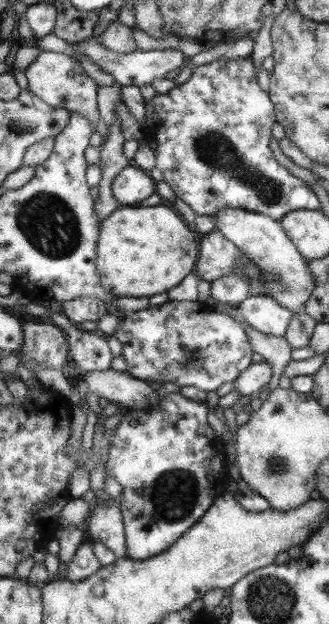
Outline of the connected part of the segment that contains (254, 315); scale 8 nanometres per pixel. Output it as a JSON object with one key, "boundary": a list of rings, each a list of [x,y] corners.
{"boundary":[[[252,296],[236,308],[239,319],[259,333],[285,338],[286,329],[293,320],[293,312],[266,296]]]}

